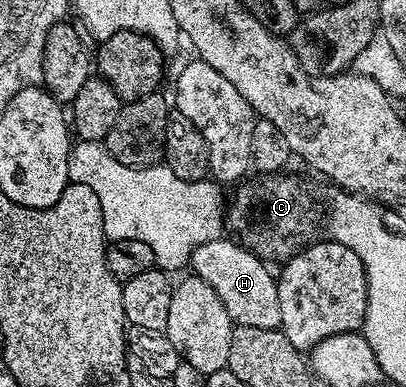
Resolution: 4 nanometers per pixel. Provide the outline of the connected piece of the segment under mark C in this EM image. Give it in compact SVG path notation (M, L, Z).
M283 171L280 173L272 173L269 175L258 175L255 176L253 179L255 181L250 181L251 179L246 179L241 182L237 186L238 189L234 193L234 202L229 202L228 205L228 225L230 228L230 225L232 228L234 228L233 236L237 238L237 240L240 242L242 246L246 249L251 249L252 252L258 256L261 257L263 261L267 263L275 263L274 261L278 261L277 263L285 263L290 260L291 257L295 257L297 253L301 251L301 249L306 248L307 245L314 244L315 241L319 240L320 237L320 213L318 217L318 205L316 202L313 201L312 198L310 198L310 193L308 190L305 189L304 186L301 185L300 182L297 181L294 177L289 177L289 172Z

